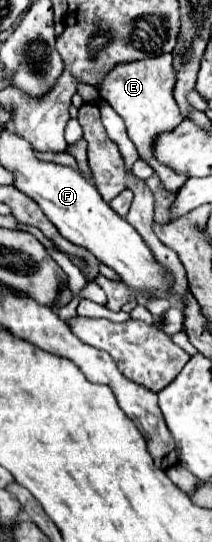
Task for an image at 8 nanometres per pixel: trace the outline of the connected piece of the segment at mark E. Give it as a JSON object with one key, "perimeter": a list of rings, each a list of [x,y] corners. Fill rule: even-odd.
{"perimeter":[[[168,52],[168,54],[148,58],[142,62],[120,64],[108,72],[102,86],[98,86],[98,92],[124,118],[126,128],[128,128],[128,136],[136,144],[140,158],[154,168],[154,172],[162,180],[162,186],[168,192],[178,194],[178,190],[186,184],[188,178],[184,174],[170,170],[168,166],[162,166],[162,162],[158,162],[154,158],[154,138],[158,138],[158,134],[162,134],[162,132],[174,130],[174,126],[178,126],[184,120],[184,116],[180,114],[178,104],[174,102],[174,96],[172,96],[172,90],[176,84],[172,60],[174,60],[174,54]]]}

